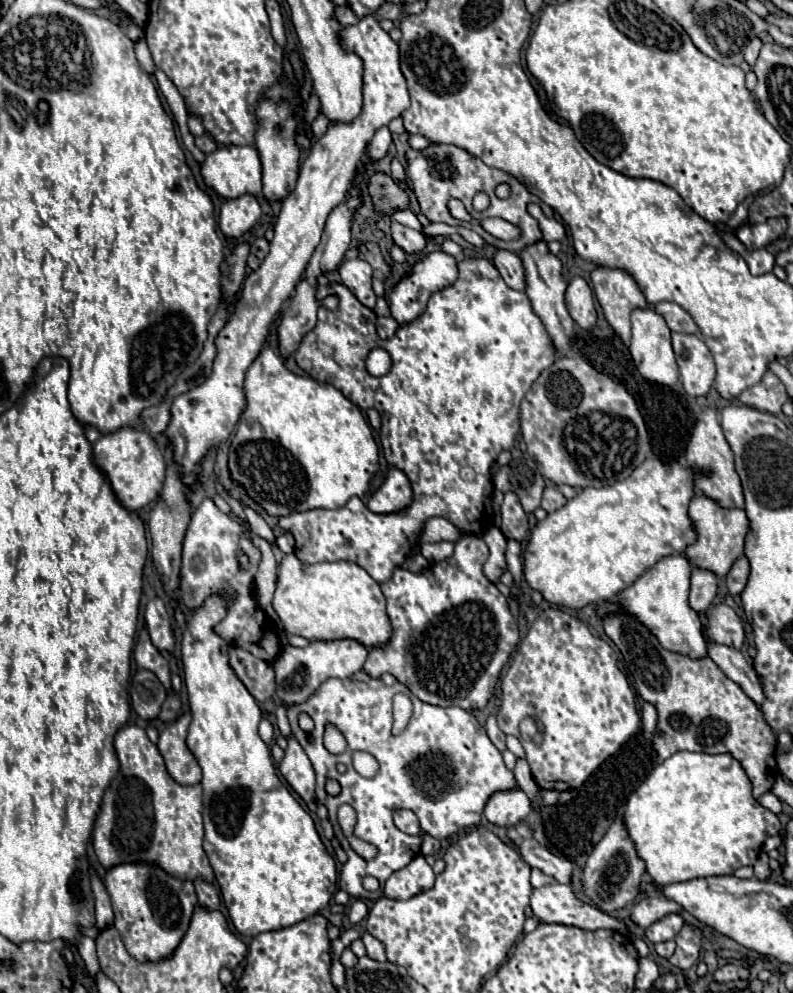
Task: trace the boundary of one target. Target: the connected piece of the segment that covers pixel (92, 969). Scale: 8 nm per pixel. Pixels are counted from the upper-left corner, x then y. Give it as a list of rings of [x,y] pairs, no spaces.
[[[83,936],[77,948],[79,948],[79,954],[81,954],[81,958],[85,960],[87,972],[89,972],[91,976],[95,976],[95,974],[99,972],[99,962],[97,962],[97,954],[95,954],[95,940],[93,940],[93,938],[87,938],[87,936]]]

